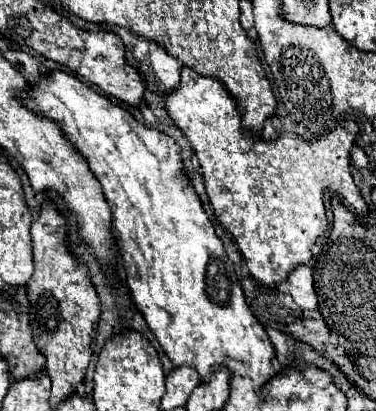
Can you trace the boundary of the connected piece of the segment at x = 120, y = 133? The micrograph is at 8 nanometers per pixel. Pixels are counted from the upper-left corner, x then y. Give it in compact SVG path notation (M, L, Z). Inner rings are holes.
M62 70L40 74L36 82L30 82L28 88L20 92L18 100L34 114L54 120L70 144L74 144L76 152L86 158L88 168L102 184L102 192L112 210L112 230L118 242L120 264L128 276L128 288L148 322L148 328L172 364L194 366L202 380L210 380L210 374L222 364L232 374L250 378L256 388L270 380L274 376L270 364L274 358L274 346L244 300L244 292L234 274L234 264L226 256L222 240L214 234L214 226L186 176L180 146L164 132L144 126L128 110L112 104L104 94Z

